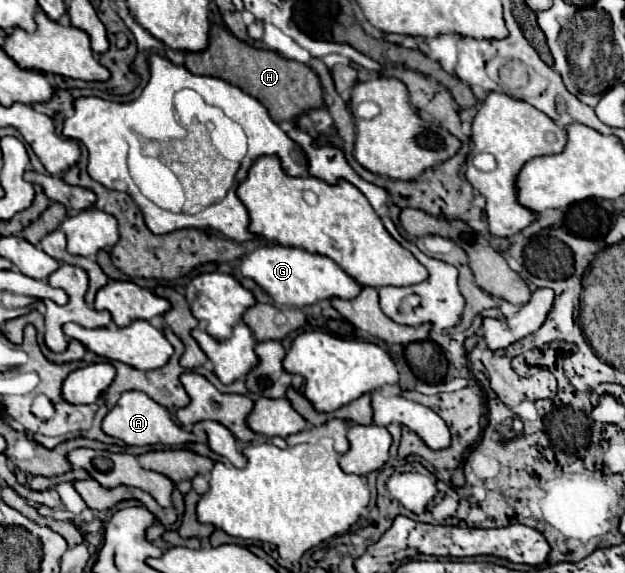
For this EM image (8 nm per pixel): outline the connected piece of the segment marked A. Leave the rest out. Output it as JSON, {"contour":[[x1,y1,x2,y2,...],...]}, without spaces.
{"contour":[[127,391,121,395,121,399,117,401,117,405,107,413,107,417,103,419,103,431,111,437,117,437,121,441,125,441,127,445,179,445,179,443,189,443,195,441,193,433,187,433,183,427,179,427,169,411,155,403,149,395,145,395,143,391]]}

